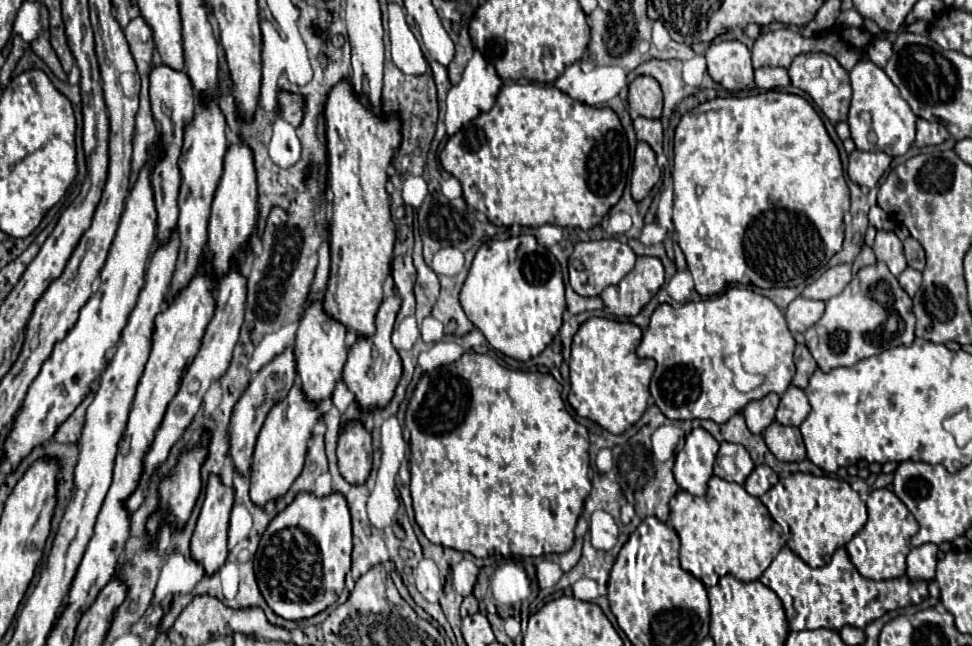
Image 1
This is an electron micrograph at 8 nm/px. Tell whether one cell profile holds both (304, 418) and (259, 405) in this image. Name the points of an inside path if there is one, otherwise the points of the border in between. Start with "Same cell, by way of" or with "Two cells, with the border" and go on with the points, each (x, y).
Two cells, with the border (248, 474), (251, 468), (255, 443), (267, 415), (279, 401), (287, 397), (293, 385), (298, 382)

